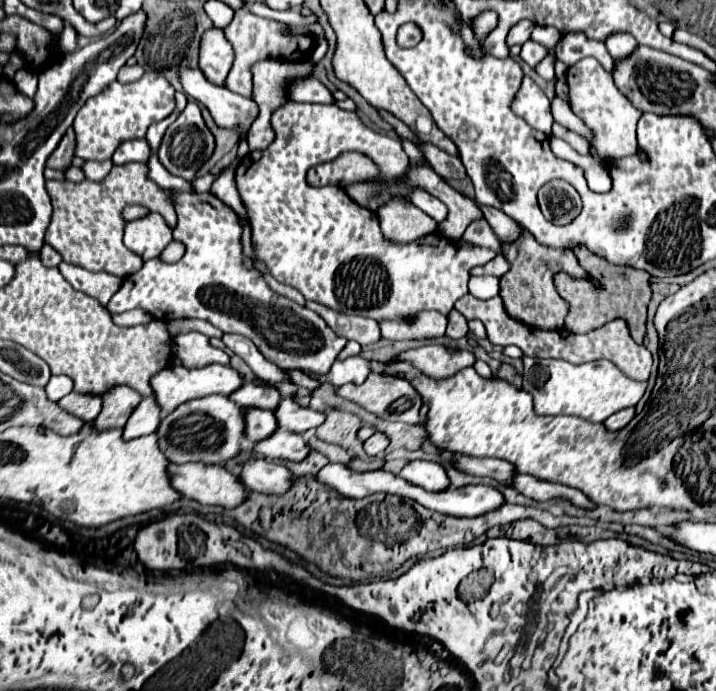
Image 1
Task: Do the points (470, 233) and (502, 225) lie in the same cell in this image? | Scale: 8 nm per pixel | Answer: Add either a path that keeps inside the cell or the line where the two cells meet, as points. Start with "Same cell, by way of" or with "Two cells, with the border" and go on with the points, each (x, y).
Two cells, with the border (483, 218), (489, 222), (489, 226), (502, 245)

